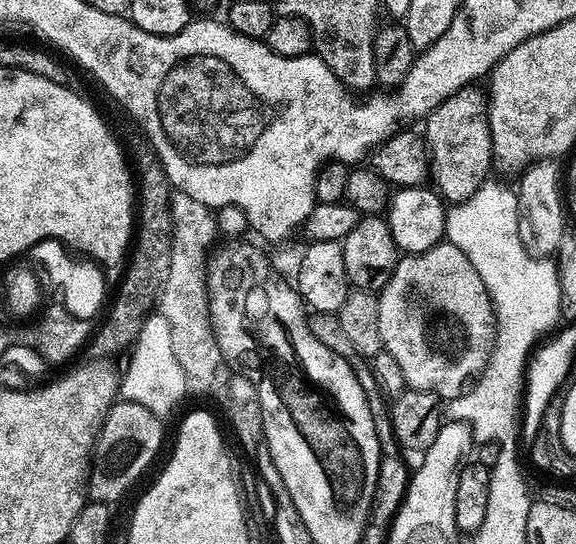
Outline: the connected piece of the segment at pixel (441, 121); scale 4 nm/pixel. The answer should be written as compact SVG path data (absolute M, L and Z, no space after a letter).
M470 85L459 89L440 103L423 123L425 142L431 154L431 179L436 190L449 201L460 201L475 194L491 175L493 142L489 128L489 100L486 92L479 88Z

